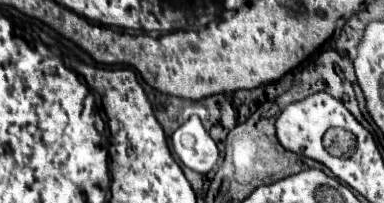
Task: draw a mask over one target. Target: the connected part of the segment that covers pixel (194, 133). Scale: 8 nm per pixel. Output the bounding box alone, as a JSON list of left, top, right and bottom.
[172,116,220,174]

